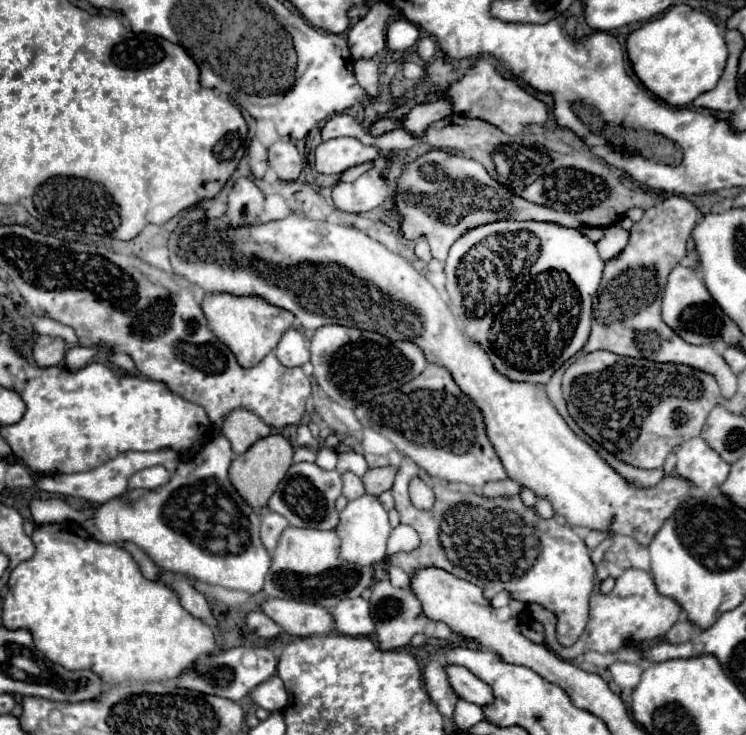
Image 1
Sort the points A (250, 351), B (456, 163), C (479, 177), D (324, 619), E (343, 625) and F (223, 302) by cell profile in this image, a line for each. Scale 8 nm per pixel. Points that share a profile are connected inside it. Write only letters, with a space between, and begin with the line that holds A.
A F
B C
D
E

